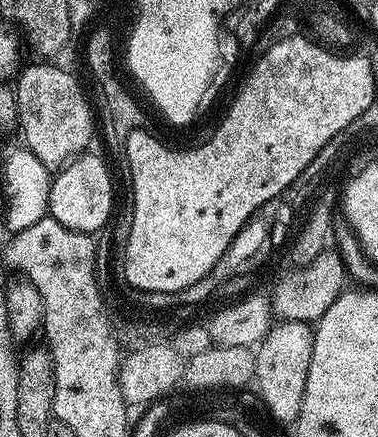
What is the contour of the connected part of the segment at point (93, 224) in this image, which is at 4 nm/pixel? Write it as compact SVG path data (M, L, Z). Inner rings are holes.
M83 153L66 162L53 175L48 214L60 224L64 224L64 228L94 236L105 222L107 225L111 221L115 213L116 183L112 177L111 167L106 167L105 160L90 153Z

